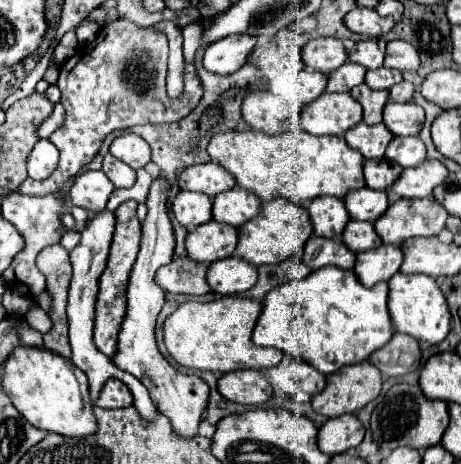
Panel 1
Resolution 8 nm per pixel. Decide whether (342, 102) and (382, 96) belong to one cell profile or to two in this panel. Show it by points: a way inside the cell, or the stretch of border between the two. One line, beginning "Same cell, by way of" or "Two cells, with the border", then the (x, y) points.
Two cells, with the border (349, 92), (361, 104), (363, 110), (362, 122)

